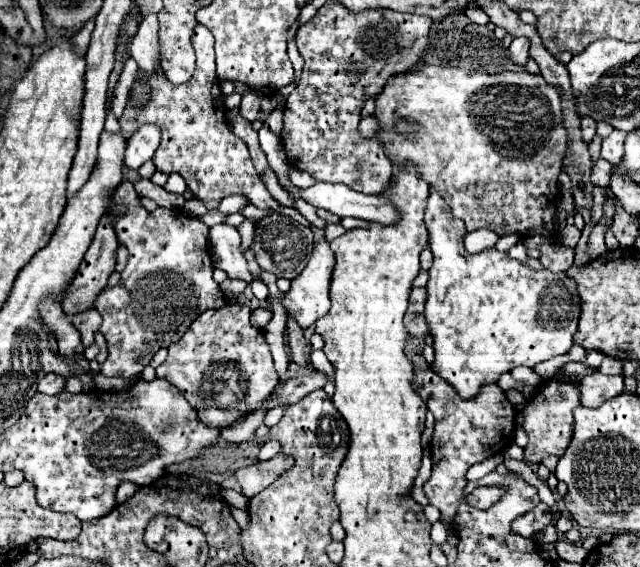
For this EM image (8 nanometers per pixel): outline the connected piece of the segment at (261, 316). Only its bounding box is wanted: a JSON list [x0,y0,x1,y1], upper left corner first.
[250,308,272,329]

